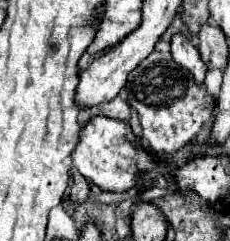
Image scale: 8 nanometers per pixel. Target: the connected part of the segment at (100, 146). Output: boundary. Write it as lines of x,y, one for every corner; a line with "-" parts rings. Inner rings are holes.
92,117
88,121
88,125
82,129
80,133
80,143
78,147
74,149
72,153
72,161
74,161
74,167
92,183
96,183
102,191
128,191
136,185
146,185
150,181
156,181
156,175
158,173
166,173
166,167
164,163
156,163
156,159
142,147
140,143
140,137
132,135
132,129
130,125
118,121
118,119
112,119
112,117

